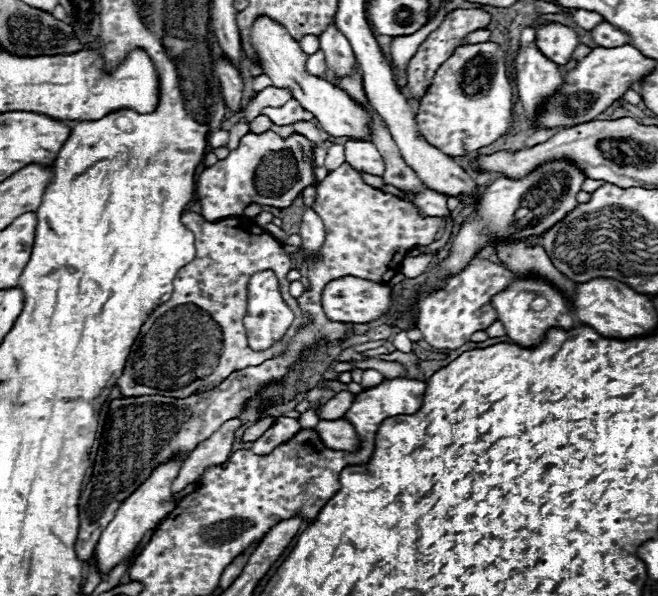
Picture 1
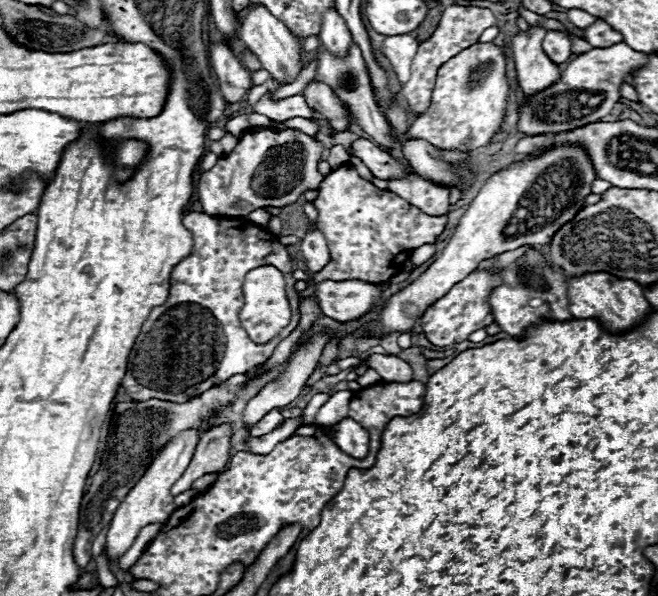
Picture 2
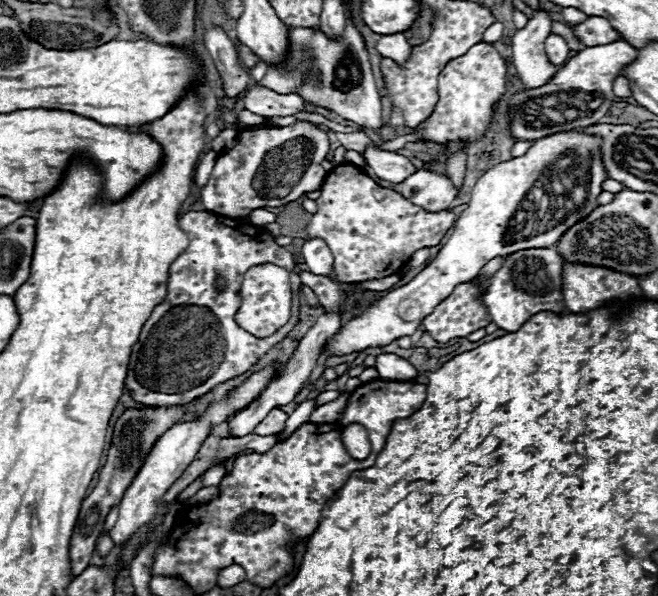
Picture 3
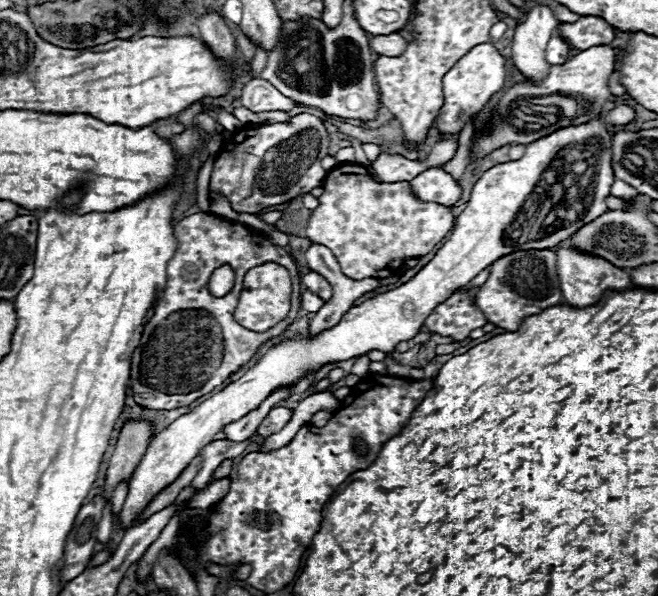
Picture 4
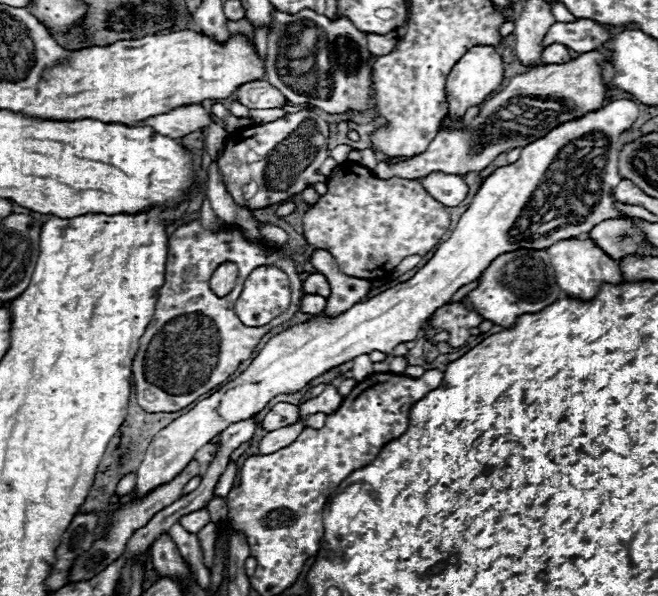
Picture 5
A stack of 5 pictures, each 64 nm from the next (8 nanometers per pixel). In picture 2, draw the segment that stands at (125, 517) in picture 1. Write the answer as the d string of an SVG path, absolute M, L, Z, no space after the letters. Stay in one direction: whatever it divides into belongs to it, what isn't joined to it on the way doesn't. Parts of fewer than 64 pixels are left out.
M198 430L180 432L174 440L170 440L158 452L158 456L154 456L150 468L146 468L146 472L140 476L140 480L134 484L134 488L126 494L122 504L116 508L116 514L112 518L112 524L110 524L110 530L106 536L106 550L108 550L110 558L120 558L134 544L138 532L144 526L154 524L154 522L166 522L170 518L170 514L176 510L174 498L170 496L170 488L182 476L186 466L190 464L192 456L196 452L198 440L200 440Z

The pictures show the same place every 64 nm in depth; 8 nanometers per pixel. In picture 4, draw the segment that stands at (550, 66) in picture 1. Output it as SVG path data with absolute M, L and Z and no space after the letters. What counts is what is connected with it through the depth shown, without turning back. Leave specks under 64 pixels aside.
M534 2L526 12L524 22L516 26L512 60L526 78L540 82L548 74L550 64L544 60L544 50L556 24L558 20L554 18L552 10Z

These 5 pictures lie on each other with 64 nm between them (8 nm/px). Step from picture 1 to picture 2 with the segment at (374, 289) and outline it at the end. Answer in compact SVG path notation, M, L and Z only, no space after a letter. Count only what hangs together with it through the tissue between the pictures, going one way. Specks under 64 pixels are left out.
M324 280L314 284L314 290L320 310L336 322L354 320L374 310L382 294L382 290L378 290L374 284L362 280Z

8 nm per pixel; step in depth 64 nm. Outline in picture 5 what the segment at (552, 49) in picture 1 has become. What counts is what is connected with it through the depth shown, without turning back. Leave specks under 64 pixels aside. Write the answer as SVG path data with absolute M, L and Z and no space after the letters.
M552 44L552 46L544 48L540 58L544 64L566 64L572 60L568 54L568 48L564 44Z

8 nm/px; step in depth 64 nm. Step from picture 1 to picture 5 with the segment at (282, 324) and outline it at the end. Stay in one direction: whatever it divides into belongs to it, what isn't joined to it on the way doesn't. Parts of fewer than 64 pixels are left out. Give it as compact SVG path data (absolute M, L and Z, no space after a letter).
M262 266L250 272L242 296L236 302L236 316L246 326L264 326L280 316L290 304L288 276L274 268Z

